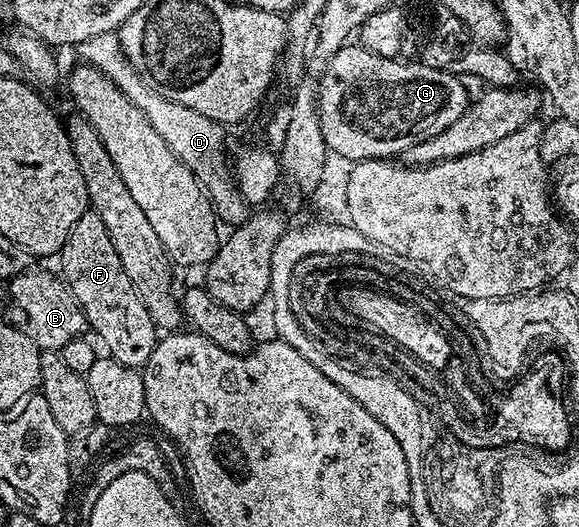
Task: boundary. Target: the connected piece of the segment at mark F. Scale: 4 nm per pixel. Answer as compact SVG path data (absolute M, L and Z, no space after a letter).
M94 211L81 215L61 247L58 260L59 272L80 304L87 328L100 336L99 344L108 348L107 356L131 369L147 365L158 340L158 330L154 319L150 319L150 311L146 311L146 303L134 291L134 283L130 283L118 251L110 243L110 231L106 231L106 223L102 223L99 215Z

